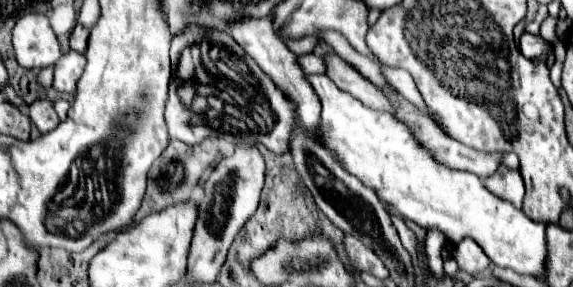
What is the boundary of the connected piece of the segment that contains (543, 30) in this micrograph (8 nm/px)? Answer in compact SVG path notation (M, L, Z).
M546 16L544 18L544 22L542 22L542 26L540 26L540 36L544 38L544 40L548 40L548 42L554 42L556 40L556 18L552 18L552 16Z

